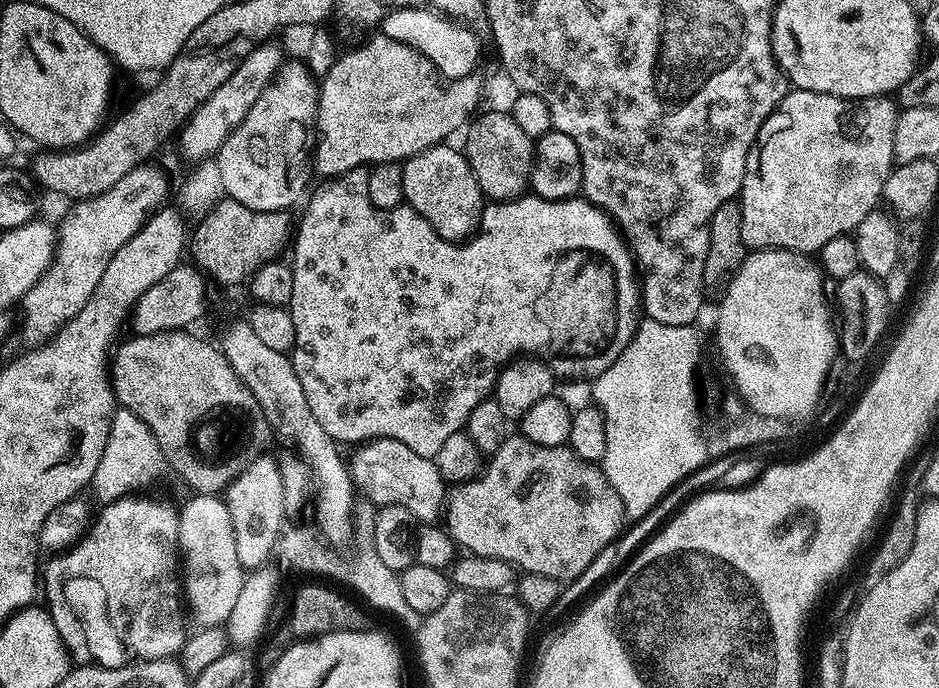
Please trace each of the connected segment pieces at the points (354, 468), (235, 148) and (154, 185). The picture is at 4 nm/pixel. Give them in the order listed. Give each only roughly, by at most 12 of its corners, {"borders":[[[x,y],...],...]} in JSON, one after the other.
{"borders":[[[397,440],[350,456],[355,491],[373,505],[441,519],[446,483],[435,459]],[[289,59],[214,159],[255,212],[305,195],[320,90]],[[151,163],[75,201],[22,301],[42,342],[169,199]]]}

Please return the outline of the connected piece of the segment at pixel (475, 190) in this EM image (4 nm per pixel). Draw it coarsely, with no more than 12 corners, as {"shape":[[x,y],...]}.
{"shape":[[448,142],[403,161],[404,204],[443,240],[480,227],[486,197]]}

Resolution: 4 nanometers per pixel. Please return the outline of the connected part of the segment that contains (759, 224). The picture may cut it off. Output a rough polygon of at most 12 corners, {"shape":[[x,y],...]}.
{"shape":[[789,90],[738,203],[745,249],[855,233],[898,108]]}

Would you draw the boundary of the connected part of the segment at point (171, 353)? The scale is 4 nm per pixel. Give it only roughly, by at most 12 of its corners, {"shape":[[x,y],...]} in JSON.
{"shape":[[133,335],[110,360],[119,407],[165,465],[220,494],[266,424],[219,347]]}

